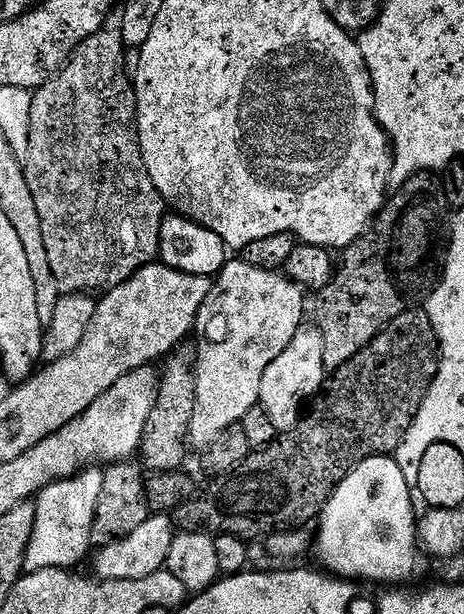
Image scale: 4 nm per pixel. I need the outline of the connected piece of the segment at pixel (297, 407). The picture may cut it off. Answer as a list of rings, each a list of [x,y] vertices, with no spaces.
[[[303,326],[296,338],[288,342],[284,354],[264,370],[264,382],[260,382],[260,406],[272,418],[279,434],[291,432],[303,415],[302,403],[313,401],[322,391],[328,379],[328,369],[324,366],[324,342],[317,327]]]

